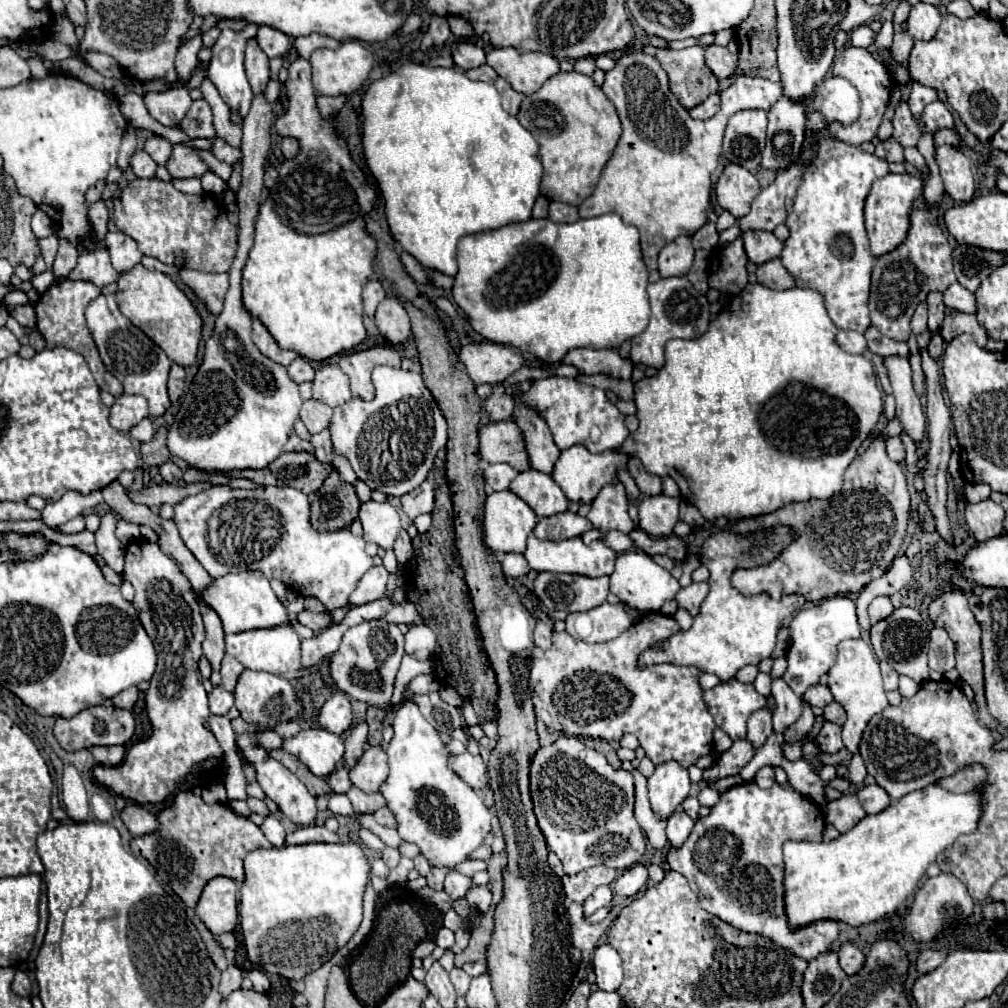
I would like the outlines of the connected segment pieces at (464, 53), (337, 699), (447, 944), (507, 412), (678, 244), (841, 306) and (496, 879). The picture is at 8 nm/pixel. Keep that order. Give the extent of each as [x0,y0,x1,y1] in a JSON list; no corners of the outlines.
[[452,42,486,70],[318,692,354,734],[436,928,454,948],[484,384,514,422],[658,236,694,276],[780,128,890,332],[488,854,506,896]]

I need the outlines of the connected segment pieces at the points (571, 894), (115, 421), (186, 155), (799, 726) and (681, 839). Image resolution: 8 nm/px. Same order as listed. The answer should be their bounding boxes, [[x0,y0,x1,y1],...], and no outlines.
[[564,866,616,904],[110,396,148,432],[166,146,208,178],[784,702,814,742],[666,810,694,848]]

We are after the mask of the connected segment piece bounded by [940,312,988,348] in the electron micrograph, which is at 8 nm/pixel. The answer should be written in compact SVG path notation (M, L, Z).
M952 312L944 318L944 324L940 328L940 334L946 342L950 342L958 334L969 333L977 341L978 346L984 348L988 342L986 330L978 322L976 314L964 314L964 312Z

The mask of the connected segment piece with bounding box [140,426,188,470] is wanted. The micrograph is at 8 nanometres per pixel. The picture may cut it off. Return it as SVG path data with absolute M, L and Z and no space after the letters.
M160 426L154 434L154 438L150 442L144 442L142 448L140 448L140 456L144 460L144 464L148 466L160 466L164 462L174 462L178 464L182 470L188 468L188 464L180 458L176 458L174 454L170 454L170 450L166 448L166 434L168 434L168 428L166 426Z

